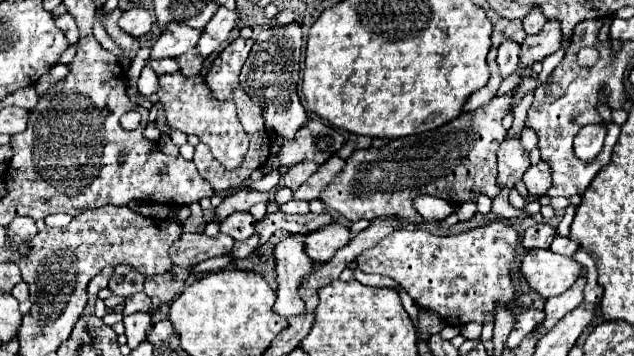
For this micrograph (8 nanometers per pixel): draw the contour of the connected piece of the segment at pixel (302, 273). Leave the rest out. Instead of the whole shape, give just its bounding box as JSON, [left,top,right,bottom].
[275,234,313,318]

